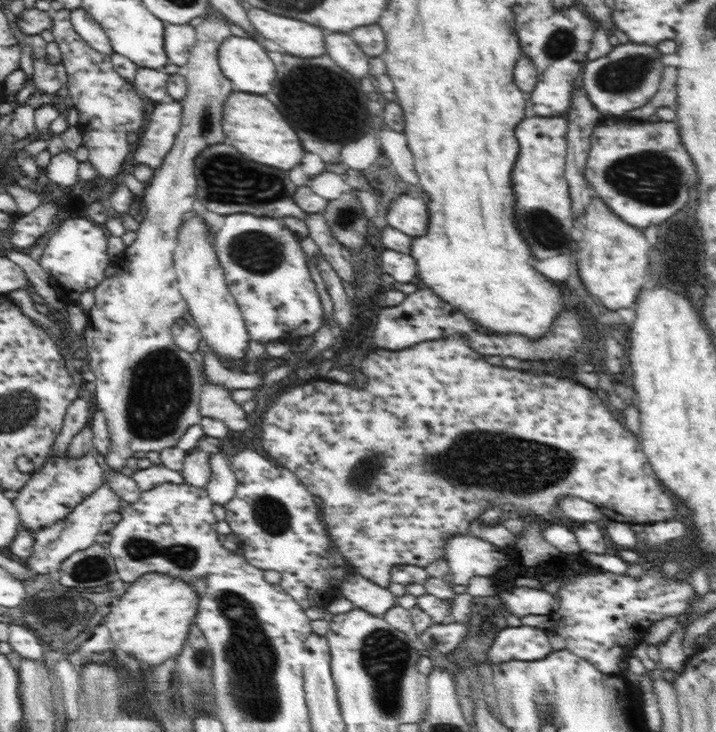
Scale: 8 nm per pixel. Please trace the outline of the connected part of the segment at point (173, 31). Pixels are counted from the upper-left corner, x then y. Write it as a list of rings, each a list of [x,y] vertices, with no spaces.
[[[165,23],[164,48],[169,62],[176,66],[185,66],[189,52],[197,41],[197,32],[190,24],[173,25]]]

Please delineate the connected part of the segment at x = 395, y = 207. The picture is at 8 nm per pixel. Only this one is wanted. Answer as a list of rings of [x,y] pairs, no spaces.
[[[400,190],[391,201],[386,214],[387,224],[411,237],[424,236],[430,221],[424,199],[412,198]]]

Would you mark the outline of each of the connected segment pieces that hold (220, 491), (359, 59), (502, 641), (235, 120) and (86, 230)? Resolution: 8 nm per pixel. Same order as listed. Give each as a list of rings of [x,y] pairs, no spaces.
[[[224,453],[210,454],[210,477],[204,489],[214,504],[225,505],[234,498],[237,478]]]
[[[330,32],[324,36],[324,42],[326,52],[340,68],[360,79],[369,76],[368,56],[358,48],[358,44],[350,38],[350,34]]]
[[[532,626],[506,627],[498,632],[488,650],[488,659],[492,664],[510,660],[543,660],[553,651],[549,633]]]
[[[232,91],[232,94],[225,100],[223,107],[222,128],[227,144],[232,144],[240,154],[246,158],[274,166],[280,170],[290,171],[296,164],[300,164],[300,144],[294,134],[294,130],[280,118],[278,108],[268,102],[264,96],[250,96],[250,93]]]
[[[70,218],[59,223],[58,230],[48,238],[39,258],[40,266],[50,278],[55,278],[66,291],[82,294],[106,283],[104,270],[111,264],[108,256],[108,236],[87,218]]]

